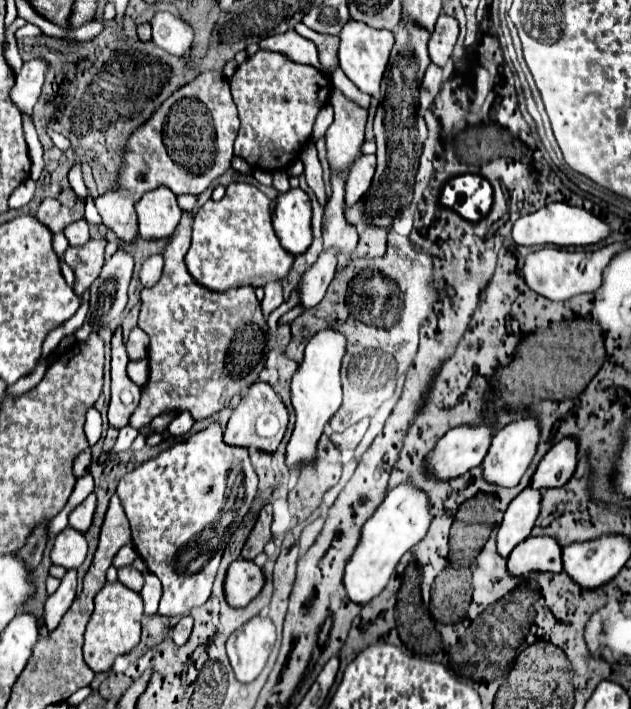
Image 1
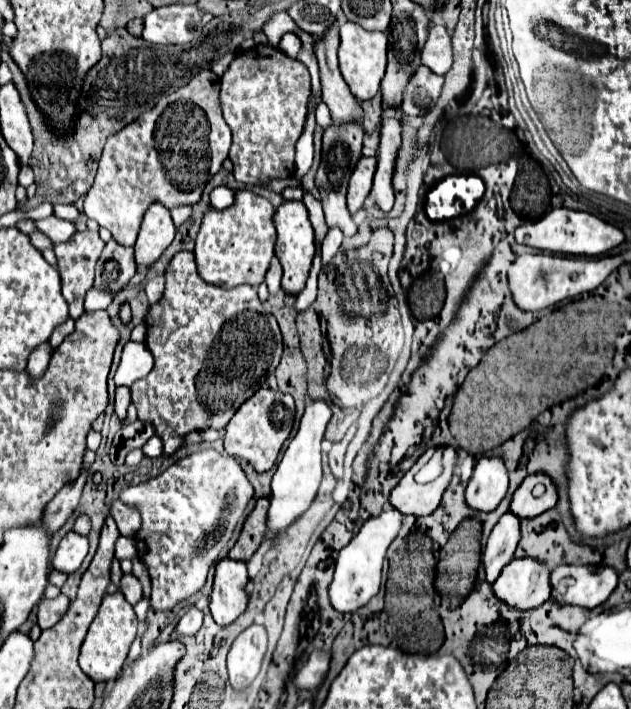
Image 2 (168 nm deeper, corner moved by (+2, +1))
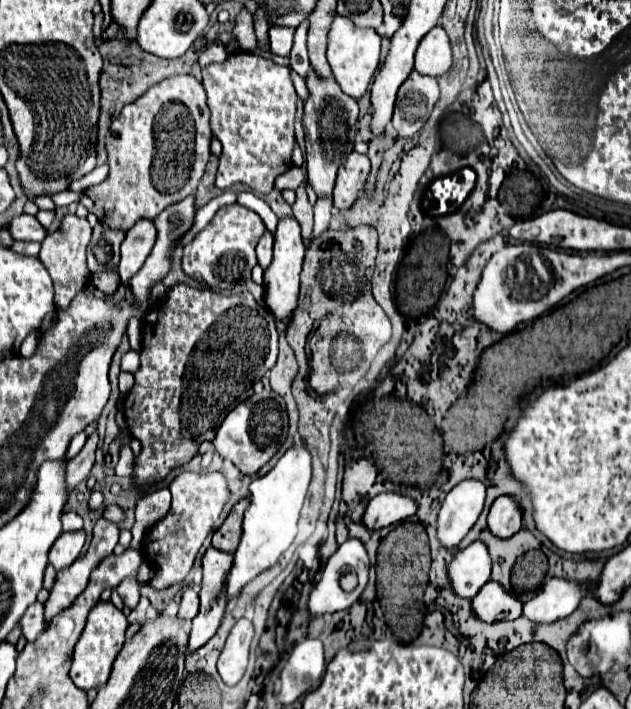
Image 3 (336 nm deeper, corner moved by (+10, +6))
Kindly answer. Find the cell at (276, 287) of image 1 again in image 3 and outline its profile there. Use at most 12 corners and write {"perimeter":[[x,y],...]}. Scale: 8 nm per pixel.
{"perimeter":[[265,232],[257,244],[261,268],[271,264],[273,234]]}

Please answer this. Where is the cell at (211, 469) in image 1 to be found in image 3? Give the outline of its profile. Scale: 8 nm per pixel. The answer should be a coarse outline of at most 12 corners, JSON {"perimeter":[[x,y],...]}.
{"perimeter":[[181,472],[145,560],[163,590],[185,580],[229,498],[221,472]]}

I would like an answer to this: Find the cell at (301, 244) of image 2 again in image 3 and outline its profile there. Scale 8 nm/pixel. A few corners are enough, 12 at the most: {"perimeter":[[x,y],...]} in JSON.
{"perimeter":[[295,218],[279,220],[265,304],[291,322],[305,256]]}

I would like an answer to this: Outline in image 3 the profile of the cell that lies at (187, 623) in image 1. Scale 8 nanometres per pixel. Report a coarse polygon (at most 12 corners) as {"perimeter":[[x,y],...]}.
{"perimeter":[[185,588],[179,618],[193,620],[199,612],[199,594]]}

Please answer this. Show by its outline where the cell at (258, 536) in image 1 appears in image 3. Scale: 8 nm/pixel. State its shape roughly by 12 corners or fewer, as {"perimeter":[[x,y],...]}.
{"perimeter":[[249,498],[239,500],[213,534],[213,546],[235,552],[241,538],[243,512]]}

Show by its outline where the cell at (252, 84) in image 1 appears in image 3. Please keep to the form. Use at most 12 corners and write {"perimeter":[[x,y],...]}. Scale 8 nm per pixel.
{"perimeter":[[253,54],[203,68],[217,188],[269,194],[291,168],[289,68]]}

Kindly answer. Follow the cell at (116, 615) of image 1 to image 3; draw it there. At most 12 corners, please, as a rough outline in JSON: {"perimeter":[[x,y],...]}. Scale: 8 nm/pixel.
{"perimeter":[[99,602],[75,646],[71,680],[81,690],[109,680],[127,618]]}

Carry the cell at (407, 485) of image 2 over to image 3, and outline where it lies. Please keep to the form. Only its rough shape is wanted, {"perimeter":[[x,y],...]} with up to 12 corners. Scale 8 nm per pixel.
{"perimeter":[[407,496],[373,498],[361,518],[369,530],[401,522],[417,512]]}

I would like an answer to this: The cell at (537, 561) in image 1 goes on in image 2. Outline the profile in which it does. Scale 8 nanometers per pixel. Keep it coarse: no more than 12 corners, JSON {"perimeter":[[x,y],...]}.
{"perimeter":[[511,559],[493,593],[511,607],[549,599],[541,559]]}

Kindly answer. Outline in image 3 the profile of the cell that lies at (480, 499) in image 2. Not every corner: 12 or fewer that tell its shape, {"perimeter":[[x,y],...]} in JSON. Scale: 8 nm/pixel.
{"perimeter":[[459,482],[437,514],[437,540],[457,548],[477,522],[485,484]]}

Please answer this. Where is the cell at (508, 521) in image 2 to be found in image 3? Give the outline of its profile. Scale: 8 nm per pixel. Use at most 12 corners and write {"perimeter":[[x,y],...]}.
{"perimeter":[[477,540],[447,564],[455,596],[489,582],[491,558]]}

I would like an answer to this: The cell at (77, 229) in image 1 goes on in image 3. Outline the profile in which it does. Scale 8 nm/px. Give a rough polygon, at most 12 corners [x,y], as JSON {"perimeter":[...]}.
{"perimeter":[[29,214],[9,222],[13,240],[43,242],[45,228]]}

